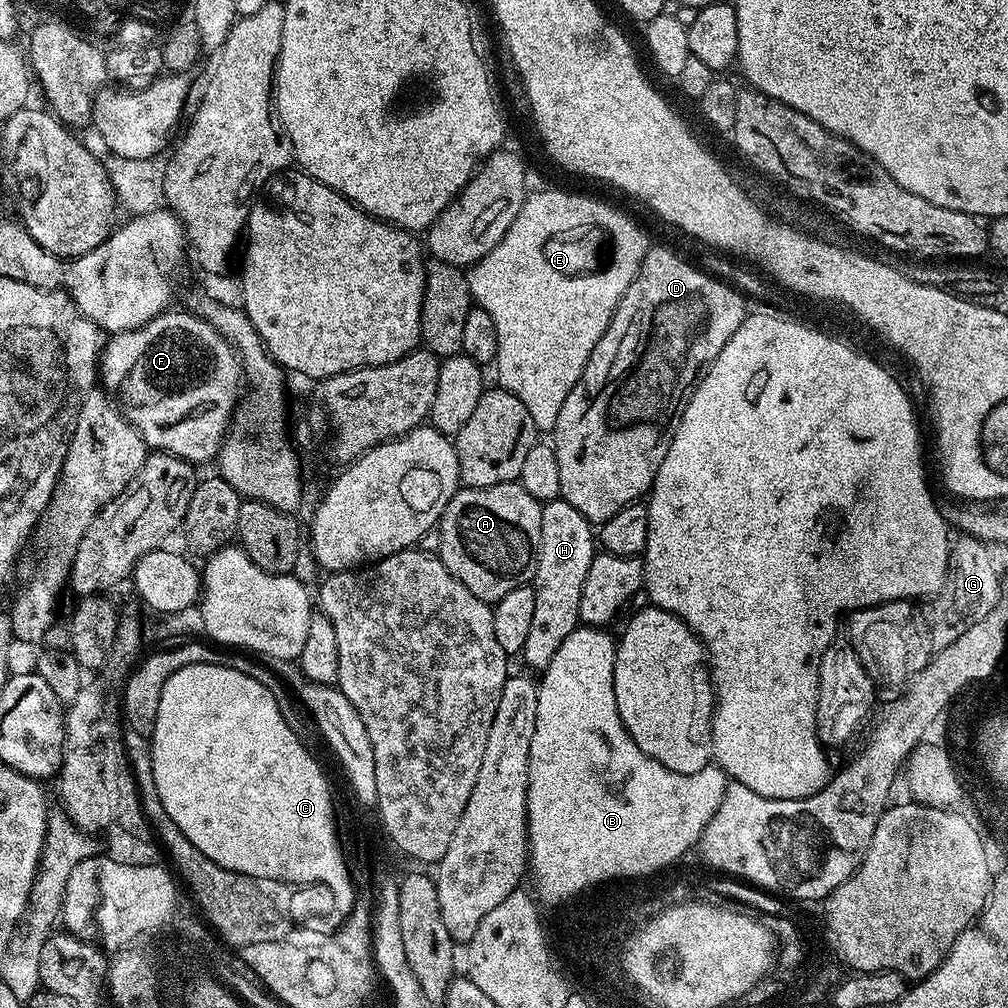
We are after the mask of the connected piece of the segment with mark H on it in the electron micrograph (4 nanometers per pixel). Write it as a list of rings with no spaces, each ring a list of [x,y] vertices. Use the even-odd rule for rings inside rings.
[[[557,498],[543,505],[542,534],[530,576],[530,587],[534,590],[534,618],[530,621],[530,632],[522,651],[522,658],[530,667],[543,670],[550,658],[554,658],[558,646],[562,646],[580,624],[578,602],[582,598],[582,582],[586,582],[586,570],[590,570],[590,562],[597,552],[593,525],[578,514],[570,502]]]

